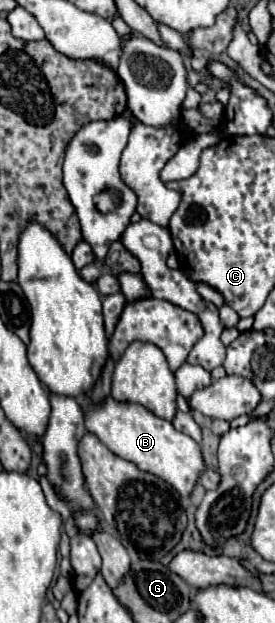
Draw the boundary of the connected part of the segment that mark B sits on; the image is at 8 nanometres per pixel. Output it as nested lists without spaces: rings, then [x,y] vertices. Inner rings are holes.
[[[108,397],[104,403],[88,403],[84,409],[86,429],[94,433],[114,455],[132,461],[140,471],[150,471],[158,475],[166,483],[170,483],[184,499],[192,495],[194,485],[200,475],[206,471],[206,463],[200,451],[200,445],[188,435],[174,429],[174,425],[166,419],[156,417],[146,407],[136,403],[118,403]]]

